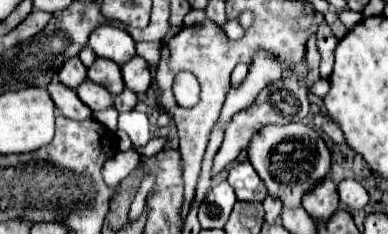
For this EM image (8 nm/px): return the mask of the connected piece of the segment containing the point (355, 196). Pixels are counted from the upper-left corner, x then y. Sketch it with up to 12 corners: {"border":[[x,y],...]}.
{"border":[[356,180],[338,184],[340,202],[350,210],[368,204],[366,188]]}

